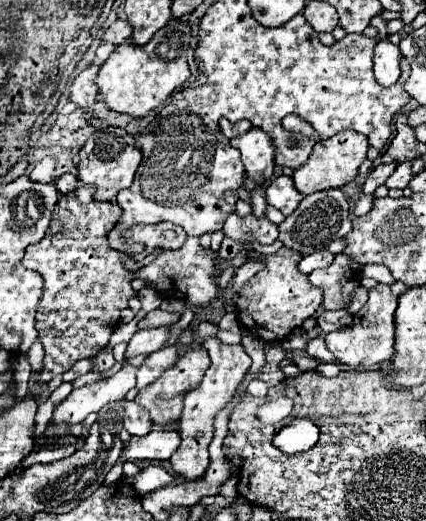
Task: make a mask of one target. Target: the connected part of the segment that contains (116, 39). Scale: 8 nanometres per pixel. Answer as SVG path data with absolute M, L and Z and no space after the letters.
M119 19L119 21L111 23L111 25L105 29L101 41L111 43L111 45L121 45L121 43L125 43L129 37L131 37L131 27L129 27L125 21Z

